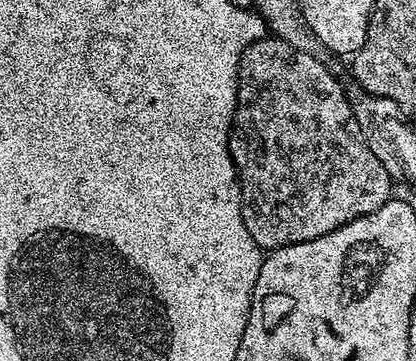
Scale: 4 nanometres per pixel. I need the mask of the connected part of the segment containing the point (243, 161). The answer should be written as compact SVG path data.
M275 36L259 38L246 52L242 52L242 60L238 68L238 88L236 89L236 120L232 123L232 135L228 137L228 150L232 153L232 163L236 166L236 177L240 180L240 211L246 224L246 232L260 246L261 251L271 252L281 246L302 244L306 240L318 240L318 236L326 236L347 222L366 216L370 212L378 212L382 204L393 197L392 178L384 167L384 162L372 151L370 143L364 139L365 127L358 124L352 111L352 103L348 100L345 87L336 83L336 78L316 59L315 53L307 54L294 49Z

